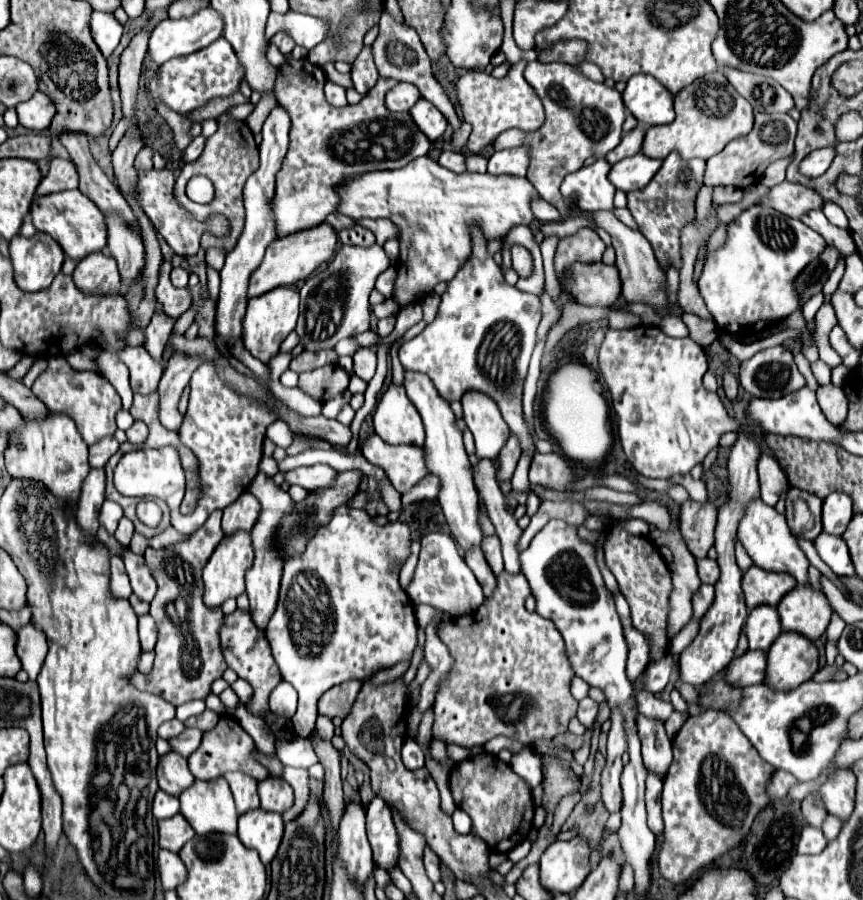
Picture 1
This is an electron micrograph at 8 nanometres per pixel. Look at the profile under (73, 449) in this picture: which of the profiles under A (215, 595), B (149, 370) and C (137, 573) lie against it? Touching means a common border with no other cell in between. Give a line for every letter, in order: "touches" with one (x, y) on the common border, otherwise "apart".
A: apart
B: apart
C: apart

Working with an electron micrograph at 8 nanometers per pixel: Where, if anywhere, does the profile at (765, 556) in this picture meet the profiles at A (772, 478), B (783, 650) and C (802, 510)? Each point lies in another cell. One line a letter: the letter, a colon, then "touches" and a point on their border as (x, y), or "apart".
A: touches (765, 502)
B: apart
C: touches (789, 526)

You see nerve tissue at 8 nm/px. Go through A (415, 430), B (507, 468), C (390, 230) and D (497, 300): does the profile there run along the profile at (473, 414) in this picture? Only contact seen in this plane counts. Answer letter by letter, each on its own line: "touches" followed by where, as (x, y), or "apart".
A: apart
B: touches (503, 445)
C: apart
D: touches (494, 402)

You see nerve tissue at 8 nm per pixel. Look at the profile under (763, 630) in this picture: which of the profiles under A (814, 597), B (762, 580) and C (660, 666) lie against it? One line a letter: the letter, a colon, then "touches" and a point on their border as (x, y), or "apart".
A: touches (778, 619)
B: touches (763, 604)
C: apart

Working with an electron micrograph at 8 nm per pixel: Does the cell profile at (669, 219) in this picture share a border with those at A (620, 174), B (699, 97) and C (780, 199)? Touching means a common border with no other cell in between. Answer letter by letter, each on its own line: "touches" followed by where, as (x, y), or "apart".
A: touches (649, 180)
B: touches (682, 157)
C: apart

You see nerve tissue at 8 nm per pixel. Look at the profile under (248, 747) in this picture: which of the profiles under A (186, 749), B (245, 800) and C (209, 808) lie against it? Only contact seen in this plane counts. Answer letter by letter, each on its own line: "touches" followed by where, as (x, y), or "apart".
A: touches (198, 747)
B: touches (241, 771)
C: touches (208, 780)

